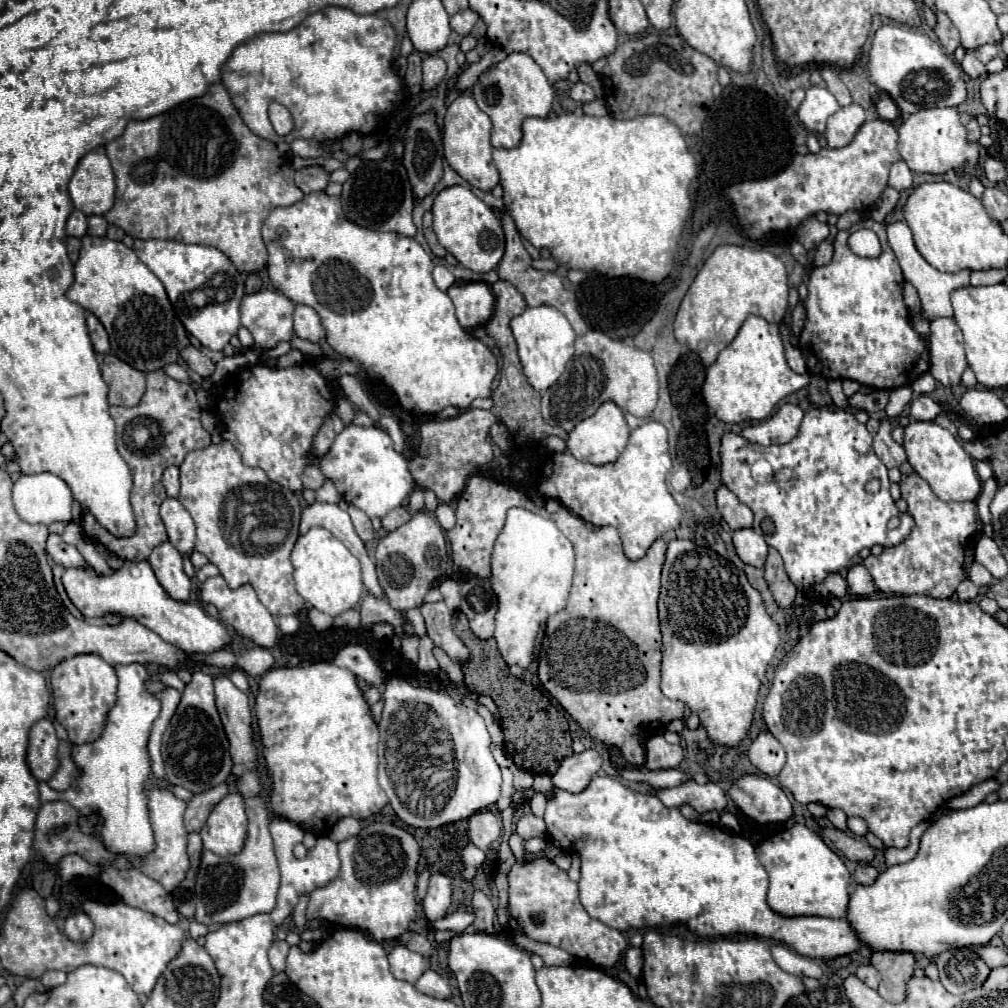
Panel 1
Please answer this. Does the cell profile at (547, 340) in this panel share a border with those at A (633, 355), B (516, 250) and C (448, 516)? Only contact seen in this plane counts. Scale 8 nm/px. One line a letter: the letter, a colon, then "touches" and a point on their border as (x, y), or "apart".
A: touches (566, 366)
B: touches (559, 311)
C: apart

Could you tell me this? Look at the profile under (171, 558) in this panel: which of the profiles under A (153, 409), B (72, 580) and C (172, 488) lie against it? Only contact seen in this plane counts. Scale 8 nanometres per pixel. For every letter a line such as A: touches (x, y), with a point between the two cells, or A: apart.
A: touches (154, 547)
B: touches (162, 585)
C: apart

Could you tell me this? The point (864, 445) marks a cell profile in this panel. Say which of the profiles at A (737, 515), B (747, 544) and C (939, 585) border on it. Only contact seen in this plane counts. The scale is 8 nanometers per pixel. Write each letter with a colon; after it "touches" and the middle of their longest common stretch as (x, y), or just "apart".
A: touches (741, 501)
B: touches (760, 536)
C: touches (907, 534)

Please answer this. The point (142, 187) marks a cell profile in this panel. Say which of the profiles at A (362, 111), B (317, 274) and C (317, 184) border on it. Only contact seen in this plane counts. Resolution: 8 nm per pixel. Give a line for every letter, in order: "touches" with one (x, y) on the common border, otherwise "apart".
A: touches (241, 116)
B: touches (264, 221)
C: touches (296, 184)

